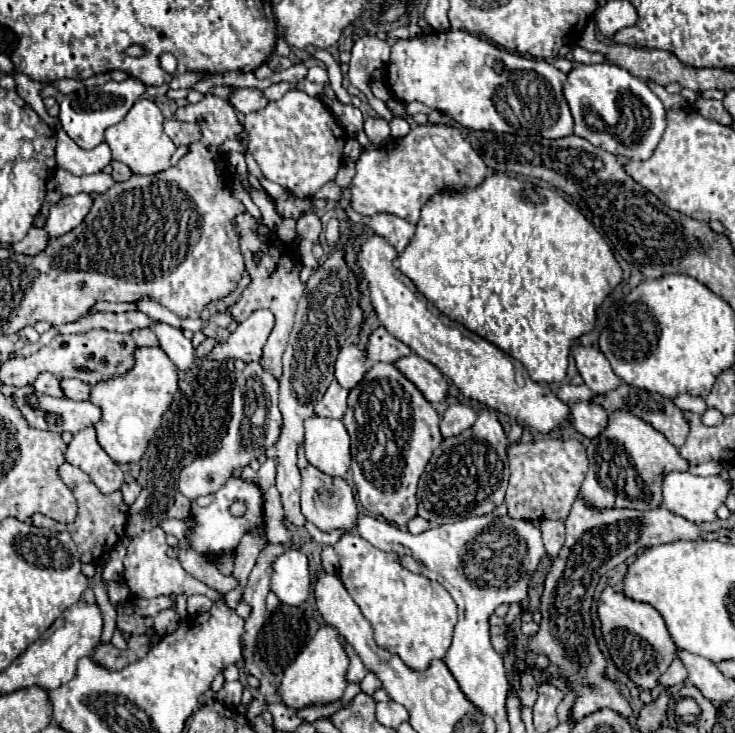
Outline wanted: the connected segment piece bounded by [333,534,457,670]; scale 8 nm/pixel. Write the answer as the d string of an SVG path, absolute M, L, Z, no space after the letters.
M357 534L343 536L333 548L339 556L337 574L353 602L369 620L377 646L391 650L391 654L399 656L411 670L427 670L435 658L443 660L457 622L457 606L451 594L439 586L439 582L431 582L403 568L399 554L383 552Z

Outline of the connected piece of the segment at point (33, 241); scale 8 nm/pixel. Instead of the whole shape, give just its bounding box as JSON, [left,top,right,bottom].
[11,226,47,256]

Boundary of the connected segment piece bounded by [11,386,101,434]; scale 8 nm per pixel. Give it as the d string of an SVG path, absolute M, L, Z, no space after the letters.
M33 386L17 388L11 398L15 398L15 406L19 406L19 412L27 424L37 430L75 434L85 426L93 426L101 418L101 410L91 402L35 394Z

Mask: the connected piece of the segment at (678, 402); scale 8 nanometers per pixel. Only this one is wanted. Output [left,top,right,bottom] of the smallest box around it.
[673,392,707,414]

